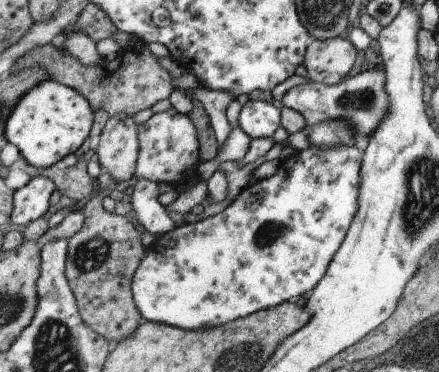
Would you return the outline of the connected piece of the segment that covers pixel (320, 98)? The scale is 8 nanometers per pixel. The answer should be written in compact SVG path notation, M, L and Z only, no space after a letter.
M381 65L355 76L345 77L334 85L313 82L297 85L283 93L278 105L296 110L304 118L305 127L318 125L331 120L332 117L340 117L350 125L354 138L368 139L388 112L388 94L384 89L385 79L384 66Z

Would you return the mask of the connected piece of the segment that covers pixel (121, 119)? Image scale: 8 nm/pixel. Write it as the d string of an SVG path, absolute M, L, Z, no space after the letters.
M118 113L108 118L101 134L98 136L99 141L95 150L95 158L100 164L101 170L107 172L115 184L129 180L134 174L138 151L137 133L137 125L134 123L132 117Z

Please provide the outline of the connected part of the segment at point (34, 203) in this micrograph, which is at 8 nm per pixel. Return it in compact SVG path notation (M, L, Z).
M47 177L30 178L25 186L12 194L12 209L9 221L26 226L43 216L49 208L49 196L55 185Z

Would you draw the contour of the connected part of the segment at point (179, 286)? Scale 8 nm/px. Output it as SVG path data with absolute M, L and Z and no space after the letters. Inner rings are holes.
M354 144L329 147L322 151L316 151L313 147L305 147L298 151L292 150L288 156L278 161L277 170L273 175L246 184L235 199L225 206L221 212L193 224L179 225L173 230L159 235L156 241L147 248L146 255L140 260L130 282L130 293L143 322L151 321L177 326L177 328L183 328L183 330L213 328L213 326L219 326L219 324L227 324L235 318L243 318L251 313L273 308L281 303L294 302L295 299L308 295L323 276L332 256L343 242L351 219L356 213L362 154L363 151L356 148Z

